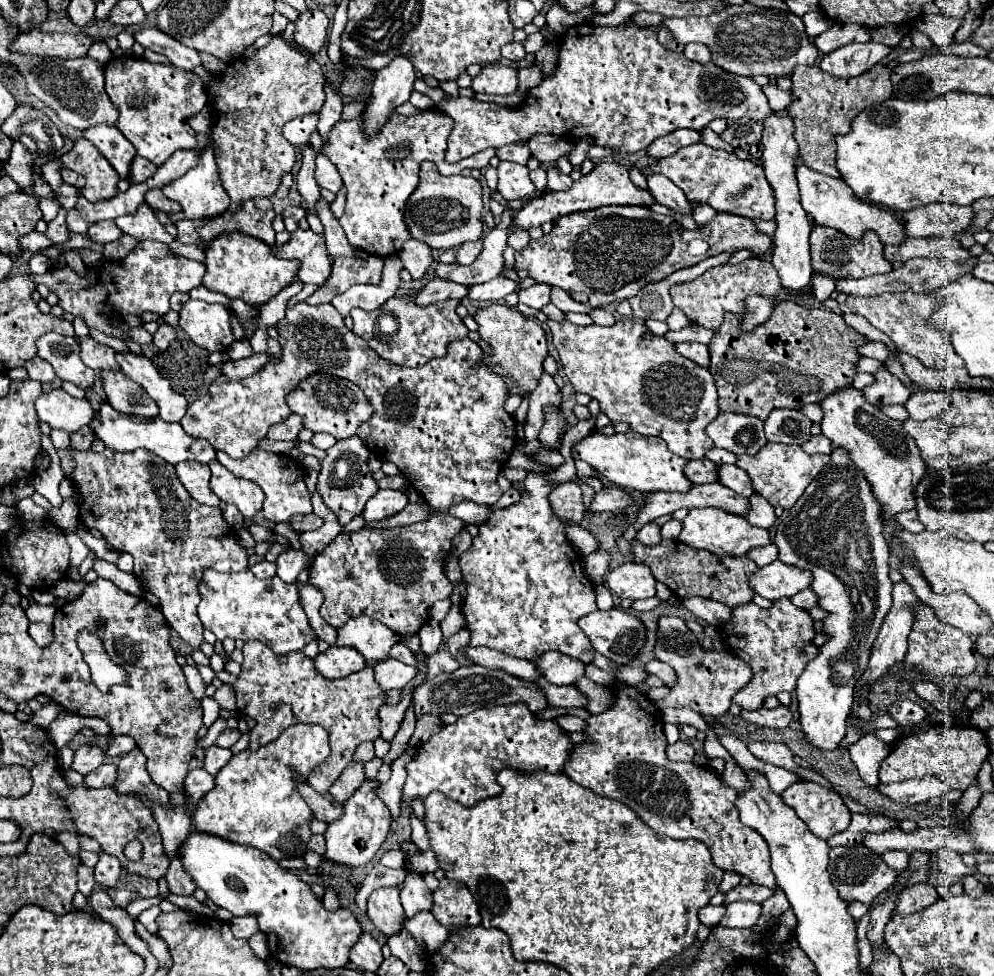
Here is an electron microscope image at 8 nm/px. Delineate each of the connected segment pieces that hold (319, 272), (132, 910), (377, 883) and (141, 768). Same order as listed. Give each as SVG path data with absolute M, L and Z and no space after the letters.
M296 229L288 243L282 247L272 247L272 253L280 259L298 259L298 279L302 283L322 285L330 275L330 257L324 245L324 237L310 229Z
M160 895L153 898L136 899L126 907L126 910L134 919L137 919L142 911L154 905L159 905L163 900L164 898L162 898Z
M380 863L372 867L372 871L368 873L368 877L364 879L364 885L358 889L356 893L356 905L362 913L366 913L366 899L372 891L380 889L380 887L394 887L396 883L404 883L406 879L406 869L386 869Z
M134 749L126 753L118 761L118 781L114 783L114 789L118 793L136 793L146 795L150 801L162 801L162 805L168 801L168 791L160 789L146 771L146 757L140 753L140 749Z

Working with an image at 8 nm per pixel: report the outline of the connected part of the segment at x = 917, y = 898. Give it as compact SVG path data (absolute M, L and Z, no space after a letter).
M918 883L918 885L910 885L900 893L896 911L900 915L908 915L908 913L918 913L922 909L926 909L928 905L932 905L938 899L936 887L928 885L928 883Z

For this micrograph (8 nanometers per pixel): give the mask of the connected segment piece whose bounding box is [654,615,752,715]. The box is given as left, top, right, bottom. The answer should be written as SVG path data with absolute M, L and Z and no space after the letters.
M664 615L658 619L654 655L658 661L668 663L678 675L678 681L674 687L670 687L670 693L656 703L660 709L688 705L700 715L724 715L732 705L732 697L752 679L752 667L740 657L728 651L706 653L700 647L698 637L686 627L680 617Z

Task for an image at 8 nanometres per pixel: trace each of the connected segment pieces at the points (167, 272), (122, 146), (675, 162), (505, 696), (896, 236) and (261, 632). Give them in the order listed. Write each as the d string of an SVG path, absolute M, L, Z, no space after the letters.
M140 241L138 247L128 257L124 257L124 261L106 261L100 267L90 267L86 277L78 277L70 267L52 267L44 275L32 275L36 283L44 283L50 287L50 291L58 293L58 305L66 313L82 317L88 327L96 327L116 339L126 337L126 333L116 327L118 321L124 321L130 327L138 327L142 325L140 315L144 311L164 315L170 309L170 295L176 291L192 291L202 283L202 277L202 263L178 257L170 253L166 245L160 245L156 241Z
M96 125L82 131L84 139L88 139L102 157L110 161L110 165L118 171L120 177L128 177L128 165L132 163L134 149L128 145L128 139L122 137L122 133L112 125Z
M694 143L678 149L674 155L660 159L654 165L640 169L644 177L660 173L674 181L690 203L706 203L718 213L732 213L746 219L774 219L774 193L766 181L764 169L752 161L742 161L734 153L726 153L704 143Z
M476 665L472 667L460 667L454 673L442 673L434 679L426 679L422 685L418 685L412 693L414 699L414 715L434 715L440 717L444 713L454 713L454 715L468 715L476 709L490 709L494 705L512 705L512 703L526 703L532 713L538 713L546 709L544 693L536 689L536 685L512 677L502 671L492 671L492 669L480 669Z
M802 159L796 161L796 179L798 179L798 187L800 187L802 209L806 211L808 219L812 219L814 225L838 229L852 241L860 241L866 231L874 231L878 235L878 239L882 241L882 245L902 245L906 241L904 225L894 213L878 209L876 205L870 205L870 203L858 199L842 179L822 175L822 173L806 167L802 163Z
M208 569L208 571L204 571L200 593L202 593L202 601L198 605L198 617L200 617L202 625L206 629L210 629L220 641L224 641L226 637L242 639L242 641L256 639L256 641L262 641L264 645L268 645L276 655L284 655L284 653L292 653L292 651L302 651L310 641L318 639L308 623L304 609L300 609L296 585L284 583L280 577L258 579L252 575L250 569L244 569L238 573L218 573L218 571Z

